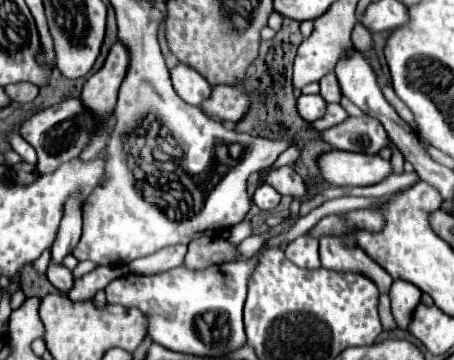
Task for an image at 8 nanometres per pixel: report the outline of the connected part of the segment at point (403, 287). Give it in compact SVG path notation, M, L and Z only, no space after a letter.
M394 280L390 288L390 302L392 302L392 316L400 328L408 328L412 312L420 302L420 294L422 292L414 284L406 280Z

